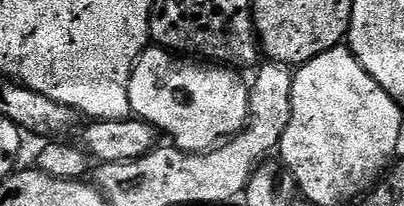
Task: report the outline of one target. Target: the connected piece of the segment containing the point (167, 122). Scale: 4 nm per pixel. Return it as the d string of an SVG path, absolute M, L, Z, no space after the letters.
M147 47L129 80L129 107L134 118L153 125L186 153L208 153L249 123L250 82L233 67L198 63L160 47Z

